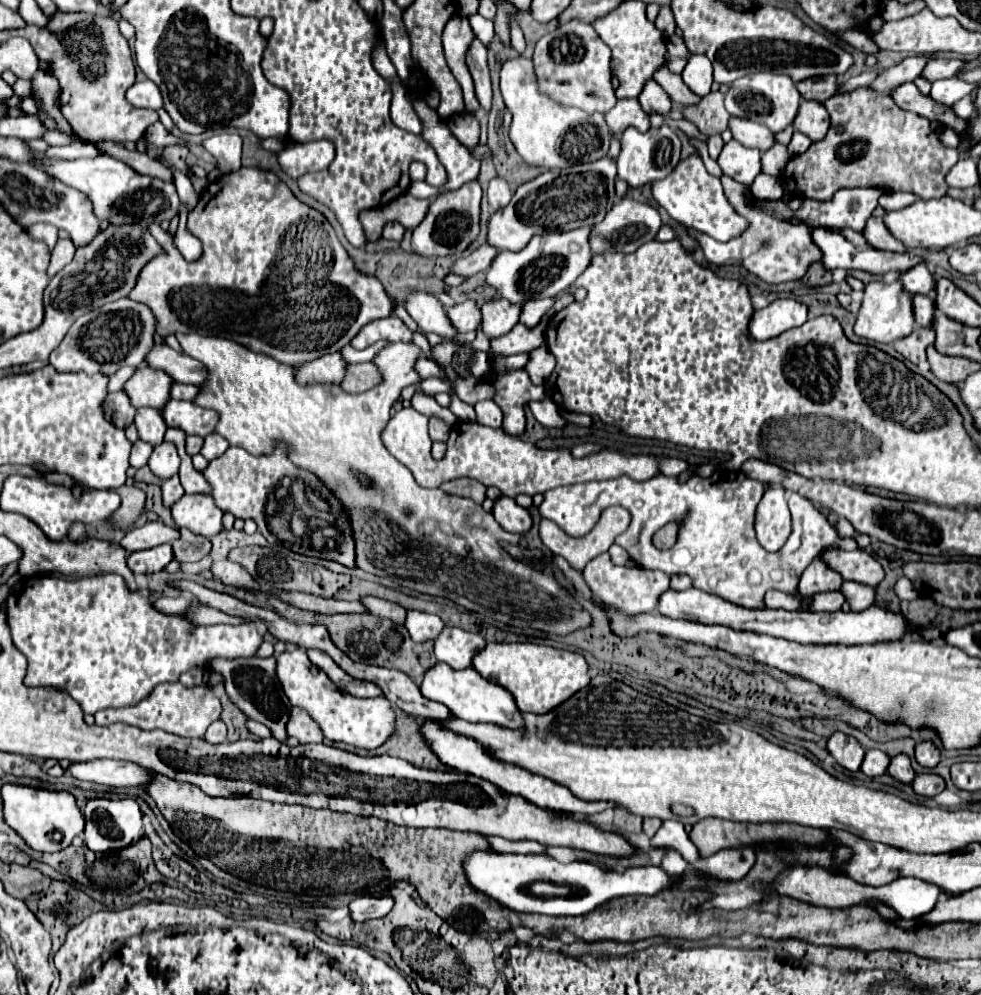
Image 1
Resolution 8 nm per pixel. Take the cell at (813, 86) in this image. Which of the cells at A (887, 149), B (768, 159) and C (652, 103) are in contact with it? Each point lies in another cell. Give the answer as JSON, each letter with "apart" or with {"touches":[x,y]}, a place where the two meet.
{"A":{"touches":[829,97]},"B":"apart","C":"apart"}

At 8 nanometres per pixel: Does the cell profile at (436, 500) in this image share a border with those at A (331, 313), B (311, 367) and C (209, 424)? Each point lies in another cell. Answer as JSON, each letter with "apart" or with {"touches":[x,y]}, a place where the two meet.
{"A":{"touches":[236,343]},"B":{"touches":[309,385]},"C":{"touches":[210,409]}}

